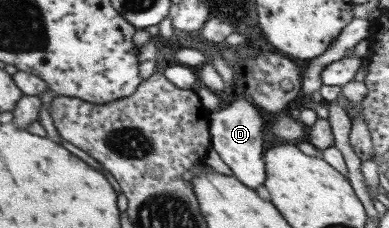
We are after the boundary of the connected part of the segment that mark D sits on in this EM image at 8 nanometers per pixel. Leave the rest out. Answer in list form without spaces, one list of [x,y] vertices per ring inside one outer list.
[[[235,92],[235,97],[230,104],[211,112],[208,126],[210,148],[230,168],[232,176],[252,190],[262,185],[265,178],[262,154],[265,121],[260,117],[257,106],[240,92]]]

